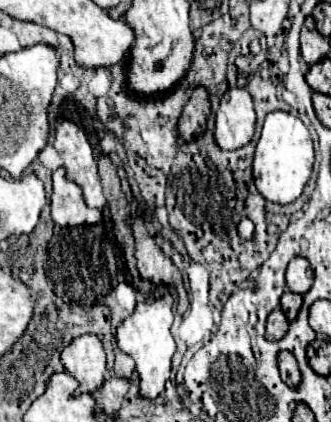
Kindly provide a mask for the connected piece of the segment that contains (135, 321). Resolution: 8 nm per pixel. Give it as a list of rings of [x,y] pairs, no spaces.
[[[165,293],[163,297],[155,299],[153,303],[139,303],[119,327],[117,327],[117,345],[123,353],[131,355],[137,363],[137,373],[141,379],[139,393],[143,397],[155,399],[163,389],[165,381],[171,375],[171,357],[177,349],[173,335],[171,335],[171,325],[173,325],[173,297]]]

